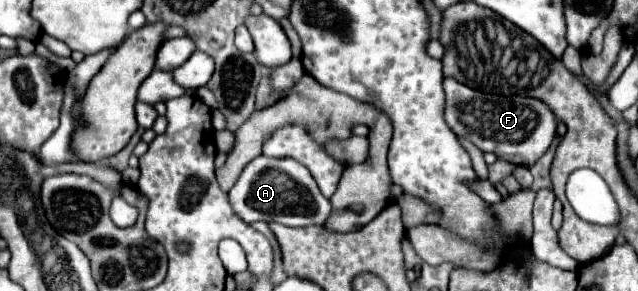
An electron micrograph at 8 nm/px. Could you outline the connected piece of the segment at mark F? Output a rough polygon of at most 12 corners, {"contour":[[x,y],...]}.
{"contour":[[443,82],[449,128],[535,164],[557,134],[545,102]]}

